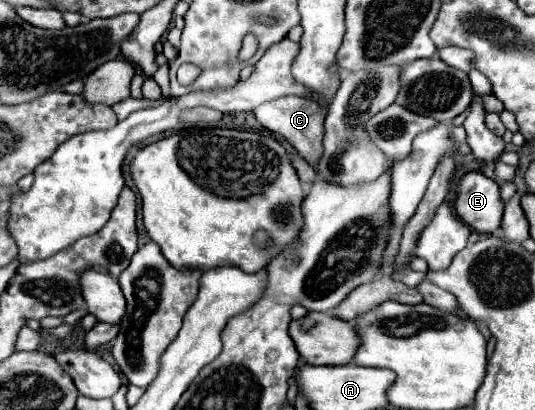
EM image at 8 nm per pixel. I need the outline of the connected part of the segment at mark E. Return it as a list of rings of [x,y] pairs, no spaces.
[[[467,172],[461,176],[457,182],[453,206],[457,216],[467,226],[475,228],[475,232],[491,234],[499,228],[499,220],[503,216],[499,186],[481,172]]]

